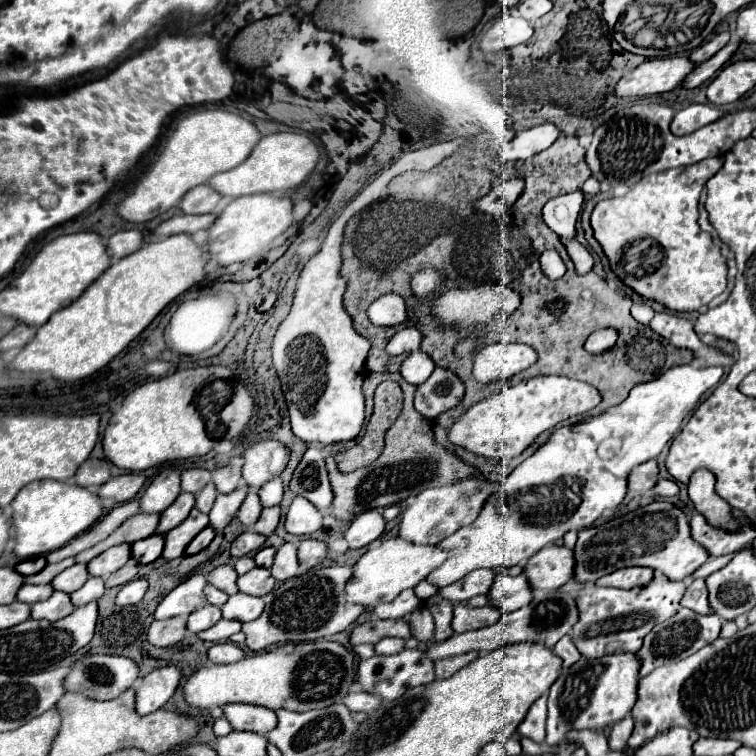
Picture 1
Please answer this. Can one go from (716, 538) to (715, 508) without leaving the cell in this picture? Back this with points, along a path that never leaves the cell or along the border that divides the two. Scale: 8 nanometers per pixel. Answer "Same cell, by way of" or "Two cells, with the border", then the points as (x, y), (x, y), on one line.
Two cells, with the border (695, 511), (703, 515), (707, 519), (707, 523), (715, 527), (715, 529), (735, 532), (739, 529), (740, 524), (733, 516), (733, 508)

